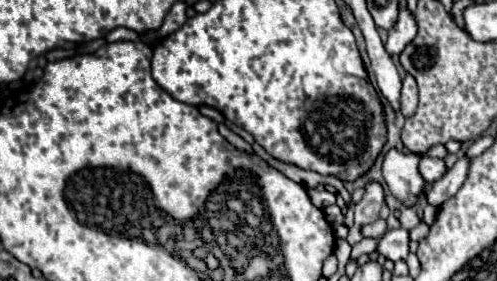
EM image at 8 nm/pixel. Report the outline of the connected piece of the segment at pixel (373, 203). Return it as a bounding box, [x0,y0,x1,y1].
[345,182,385,246]

